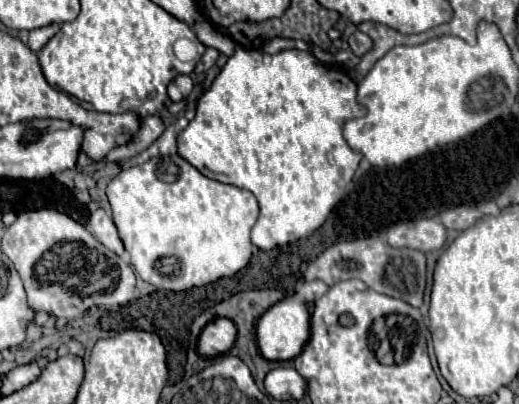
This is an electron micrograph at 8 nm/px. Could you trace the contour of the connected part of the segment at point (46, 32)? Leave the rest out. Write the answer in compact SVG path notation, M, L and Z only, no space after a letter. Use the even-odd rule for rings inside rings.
M48 25L48 27L40 27L40 29L34 29L30 33L30 39L28 39L28 47L38 53L40 47L44 47L44 43L48 43L48 39L52 39L52 35L56 35L60 27L58 25Z

